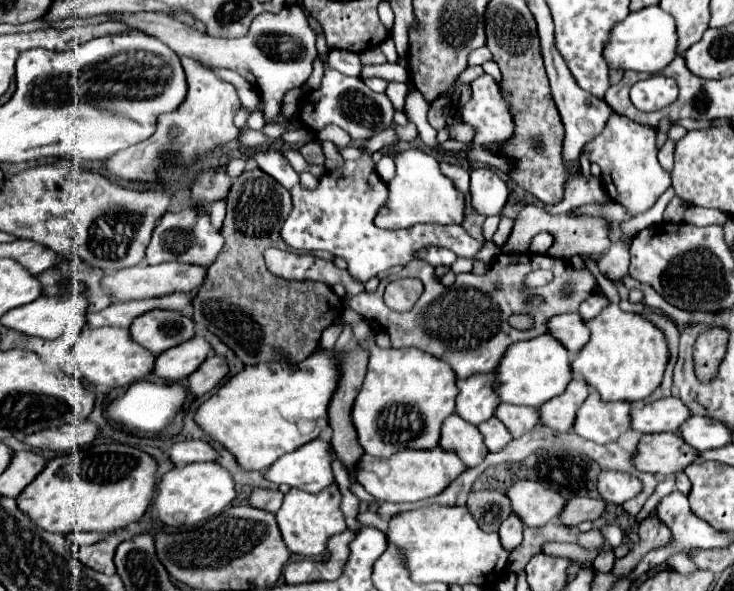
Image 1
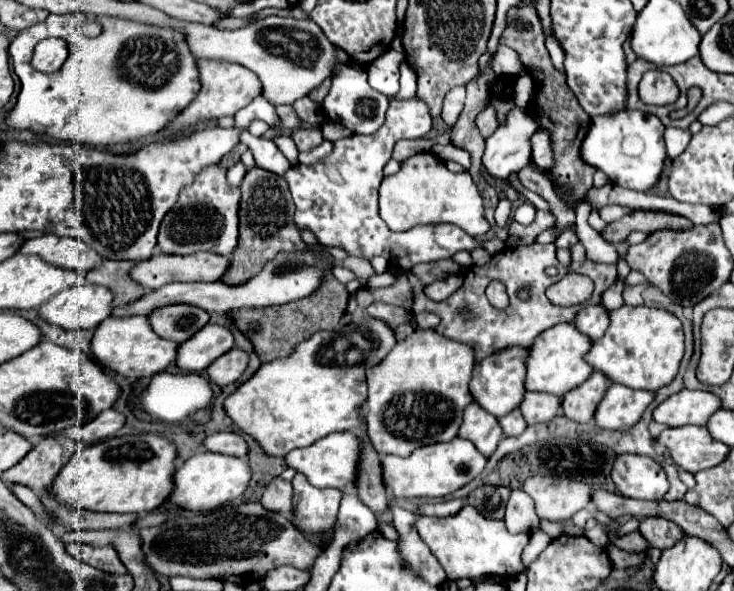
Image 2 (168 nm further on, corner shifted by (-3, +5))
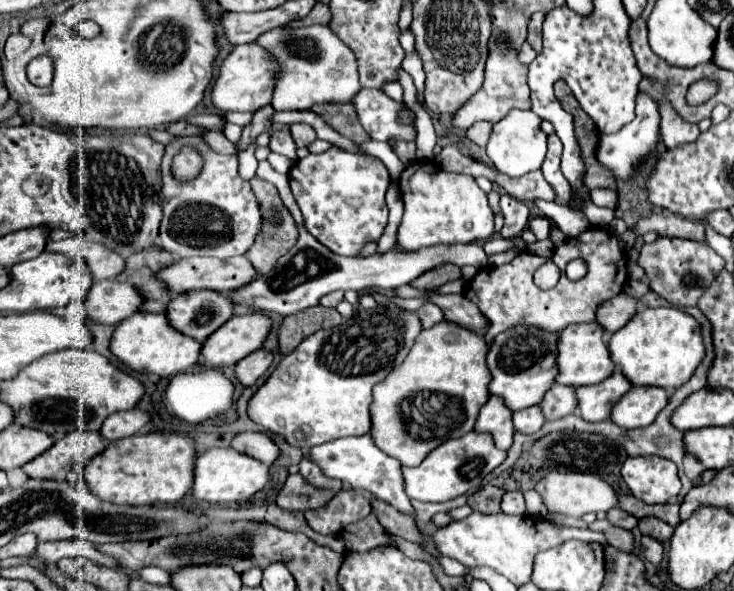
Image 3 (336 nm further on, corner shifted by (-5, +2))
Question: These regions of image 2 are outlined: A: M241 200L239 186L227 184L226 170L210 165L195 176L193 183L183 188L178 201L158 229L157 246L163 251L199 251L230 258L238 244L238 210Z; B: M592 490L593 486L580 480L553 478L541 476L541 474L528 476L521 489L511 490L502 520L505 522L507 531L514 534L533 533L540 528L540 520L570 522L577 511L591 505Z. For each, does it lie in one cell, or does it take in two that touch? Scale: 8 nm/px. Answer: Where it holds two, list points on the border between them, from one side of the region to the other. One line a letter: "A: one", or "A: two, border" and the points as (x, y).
A: one
B: two, border (521, 490), (532, 499), (539, 520)

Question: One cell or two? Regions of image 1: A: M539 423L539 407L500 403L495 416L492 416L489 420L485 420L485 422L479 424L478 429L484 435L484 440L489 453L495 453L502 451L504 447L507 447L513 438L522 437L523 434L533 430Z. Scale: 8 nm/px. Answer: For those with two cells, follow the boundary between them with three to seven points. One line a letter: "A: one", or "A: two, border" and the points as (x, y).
A: two, border (494, 416), (509, 430), (513, 437)

